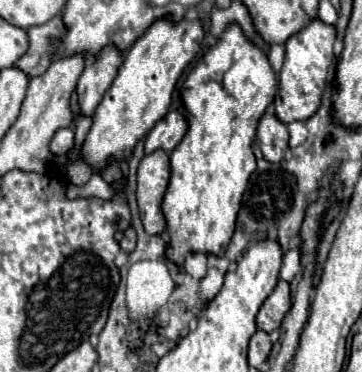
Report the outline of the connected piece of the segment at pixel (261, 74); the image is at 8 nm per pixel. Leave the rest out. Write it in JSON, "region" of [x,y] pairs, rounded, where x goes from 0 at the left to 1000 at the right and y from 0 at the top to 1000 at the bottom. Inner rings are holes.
{"region":[[[638,67],[610,94],[599,121],[577,132],[577,142],[566,142],[561,159],[528,185],[506,234],[506,277],[517,293],[522,347],[506,379],[472,411],[472,487],[445,551],[461,594],[456,621],[467,632],[456,696],[483,707],[489,718],[506,718],[517,680],[555,675],[566,685],[622,685],[622,669],[649,621],[671,513],[688,492],[693,465],[704,460],[704,417],[693,401],[704,379],[704,347],[738,282],[765,250],[765,207],[749,191],[738,148],[677,105],[660,67]]]}

